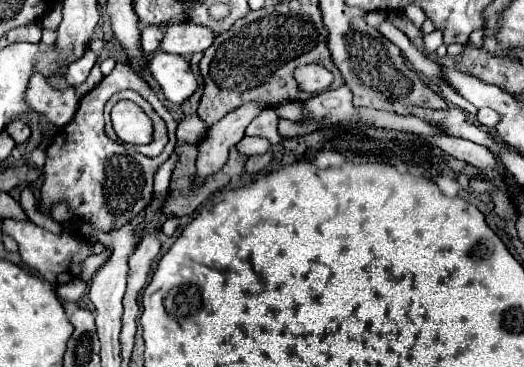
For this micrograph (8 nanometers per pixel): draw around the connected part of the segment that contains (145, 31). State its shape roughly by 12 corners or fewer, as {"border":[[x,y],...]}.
{"border":[[141,26],[141,46],[151,56],[163,40],[161,26]]}

